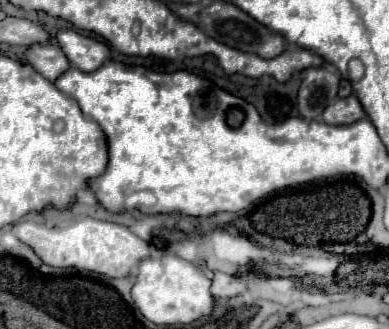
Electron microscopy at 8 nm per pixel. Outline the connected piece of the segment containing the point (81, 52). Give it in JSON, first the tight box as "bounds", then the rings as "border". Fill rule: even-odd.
{"bounds":[56,28,110,72],"border":[[[60,28],[56,32],[56,40],[60,50],[68,56],[70,64],[80,68],[82,72],[94,72],[110,58],[110,50],[106,44],[68,28]]]}

